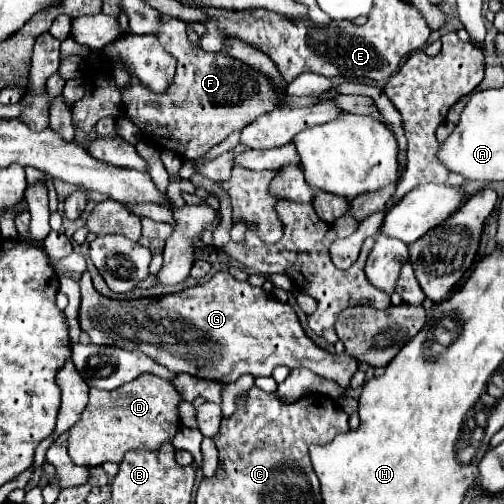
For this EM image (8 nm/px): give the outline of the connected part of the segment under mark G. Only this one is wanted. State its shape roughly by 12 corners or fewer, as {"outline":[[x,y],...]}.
{"outline":[[219,270],[113,300],[81,278],[91,344],[235,382],[283,364],[349,386],[295,310]]}

